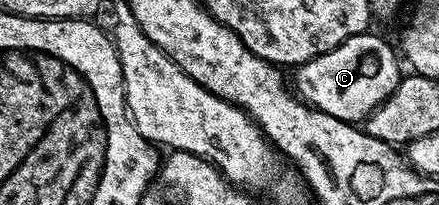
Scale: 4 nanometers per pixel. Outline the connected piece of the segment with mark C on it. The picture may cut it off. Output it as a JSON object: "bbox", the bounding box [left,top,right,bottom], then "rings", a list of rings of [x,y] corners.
{"bbox":[294,31,400,123],"rings":[[[374,31],[353,35],[333,51],[325,51],[298,66],[294,70],[294,92],[314,109],[333,115],[333,119],[348,123],[366,122],[367,116],[399,86],[400,58],[392,49]]]}

